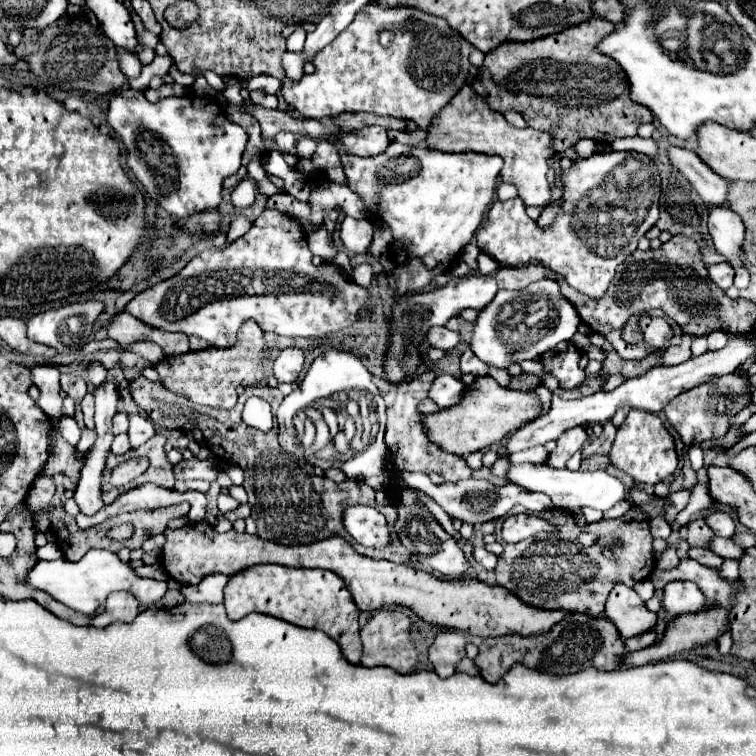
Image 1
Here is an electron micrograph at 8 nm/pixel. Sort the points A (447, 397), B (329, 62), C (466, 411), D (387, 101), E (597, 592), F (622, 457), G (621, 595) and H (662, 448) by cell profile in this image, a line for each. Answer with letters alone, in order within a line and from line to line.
A
B D
C
E
F H
G

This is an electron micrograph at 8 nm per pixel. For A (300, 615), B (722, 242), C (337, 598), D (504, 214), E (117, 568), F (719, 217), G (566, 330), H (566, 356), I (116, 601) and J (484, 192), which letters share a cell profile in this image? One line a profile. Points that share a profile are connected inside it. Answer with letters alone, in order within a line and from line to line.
A C
B F
D
E
G
H
I
J

